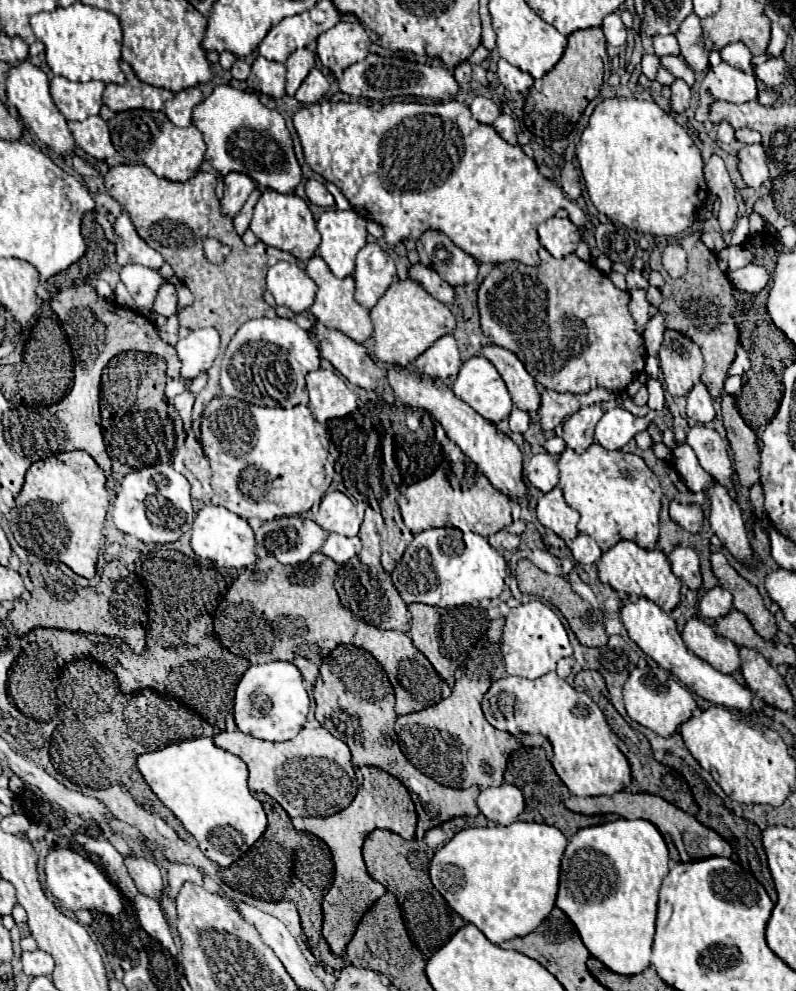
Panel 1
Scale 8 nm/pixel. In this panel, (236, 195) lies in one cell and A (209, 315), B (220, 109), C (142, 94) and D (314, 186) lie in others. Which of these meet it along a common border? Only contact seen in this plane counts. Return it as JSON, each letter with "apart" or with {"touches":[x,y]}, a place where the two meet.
{"A":{"touches":[224,213]},"B":{"touches":[244,174]},"C":"apart","D":"apart"}

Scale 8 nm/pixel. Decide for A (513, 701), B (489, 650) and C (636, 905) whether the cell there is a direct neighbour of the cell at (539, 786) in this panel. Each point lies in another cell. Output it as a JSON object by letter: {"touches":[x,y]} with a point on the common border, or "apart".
{"A":{"touches":[551,765]},"B":{"touches":[513,751]},"C":{"touches":[593,825]}}

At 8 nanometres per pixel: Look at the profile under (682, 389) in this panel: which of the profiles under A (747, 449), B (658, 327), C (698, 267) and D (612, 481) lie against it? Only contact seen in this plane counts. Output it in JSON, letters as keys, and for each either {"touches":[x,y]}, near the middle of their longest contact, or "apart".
{"A":"apart","B":{"touches":[661,342]},"C":{"touches":[695,343]},"D":"apart"}

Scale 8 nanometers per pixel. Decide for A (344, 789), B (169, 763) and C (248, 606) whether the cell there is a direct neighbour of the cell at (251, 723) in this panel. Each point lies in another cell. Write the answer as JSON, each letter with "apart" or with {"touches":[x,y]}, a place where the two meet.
{"A":{"touches":[269,740]},"B":"apart","C":{"touches":[285,661]}}

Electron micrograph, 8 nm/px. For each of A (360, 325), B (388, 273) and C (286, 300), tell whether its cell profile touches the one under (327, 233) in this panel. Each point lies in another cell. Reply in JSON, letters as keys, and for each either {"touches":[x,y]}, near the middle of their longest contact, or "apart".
{"A":{"touches":[330,269]},"B":{"touches":[356,257]},"C":"apart"}

